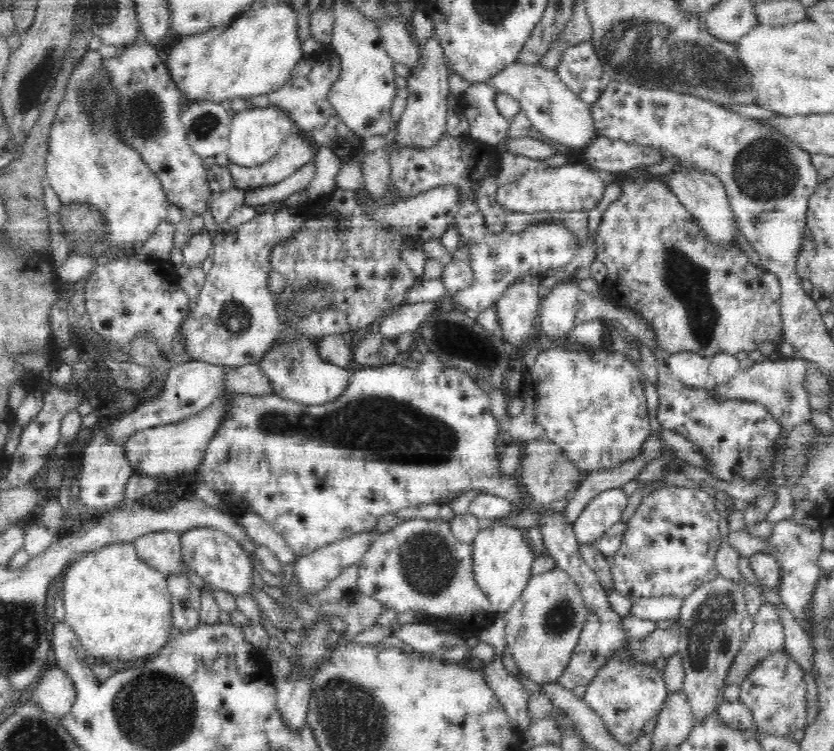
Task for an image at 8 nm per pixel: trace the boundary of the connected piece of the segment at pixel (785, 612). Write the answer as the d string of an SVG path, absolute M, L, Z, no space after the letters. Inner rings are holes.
M776 605L775 609L783 624L785 651L800 663L802 670L812 672L813 675L813 646L809 635L798 625L796 617L786 608L786 605Z

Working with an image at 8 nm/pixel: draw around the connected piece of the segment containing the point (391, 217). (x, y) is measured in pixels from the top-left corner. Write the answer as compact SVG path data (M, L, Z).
M438 185L417 195L409 196L405 199L398 199L390 206L380 207L373 206L369 202L368 194L362 194L358 201L366 207L366 211L384 227L388 229L396 229L402 232L406 240L420 240L424 243L430 239L440 239L444 231L450 224L453 224L456 214L461 207L460 195L458 195L458 187L454 185Z

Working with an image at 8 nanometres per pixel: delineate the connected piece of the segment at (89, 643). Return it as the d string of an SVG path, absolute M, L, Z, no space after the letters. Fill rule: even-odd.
M116 543L84 553L63 575L65 623L78 636L86 654L98 660L117 658L134 661L152 657L166 644L172 632L171 596L166 576L138 556L133 543Z

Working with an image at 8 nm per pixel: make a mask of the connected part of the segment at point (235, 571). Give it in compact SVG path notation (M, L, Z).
M196 527L181 534L184 564L194 570L212 588L224 590L234 596L250 593L253 586L252 562L242 545L232 536L212 527Z

